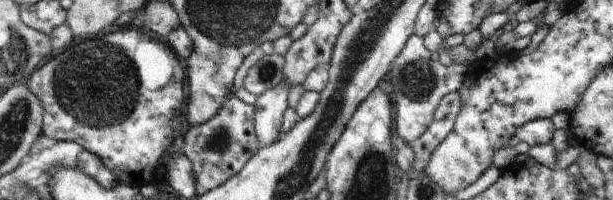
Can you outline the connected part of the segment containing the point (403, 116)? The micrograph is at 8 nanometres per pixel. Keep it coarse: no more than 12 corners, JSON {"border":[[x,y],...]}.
{"border":[[422,36],[408,38],[383,79],[396,132],[411,144],[440,100],[460,91],[461,63],[431,60]]}

